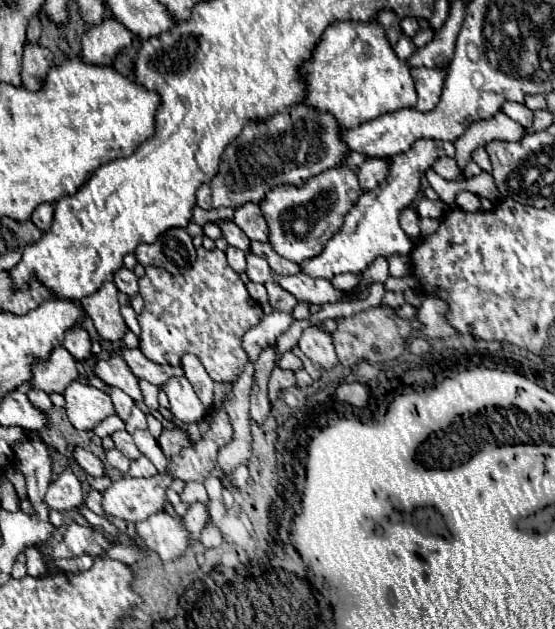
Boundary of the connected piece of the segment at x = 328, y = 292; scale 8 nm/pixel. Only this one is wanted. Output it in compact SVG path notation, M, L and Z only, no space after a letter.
M297 273L297 275L291 275L291 277L275 275L275 281L301 301L323 305L323 303L335 303L335 301L343 299L343 293L333 289L333 285L329 281L311 279L303 273Z

